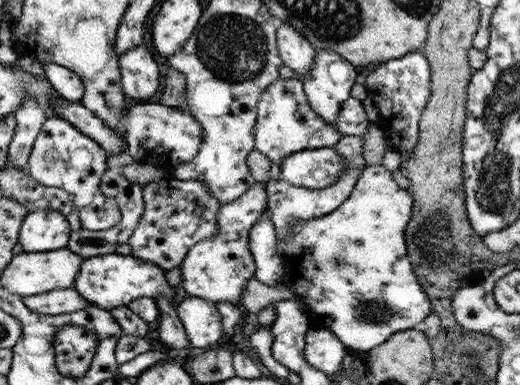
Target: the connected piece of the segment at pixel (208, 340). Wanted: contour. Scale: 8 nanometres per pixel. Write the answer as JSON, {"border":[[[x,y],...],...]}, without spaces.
{"border":[[[186,296],[176,308],[191,347],[207,348],[223,338],[221,315],[215,302]]]}

